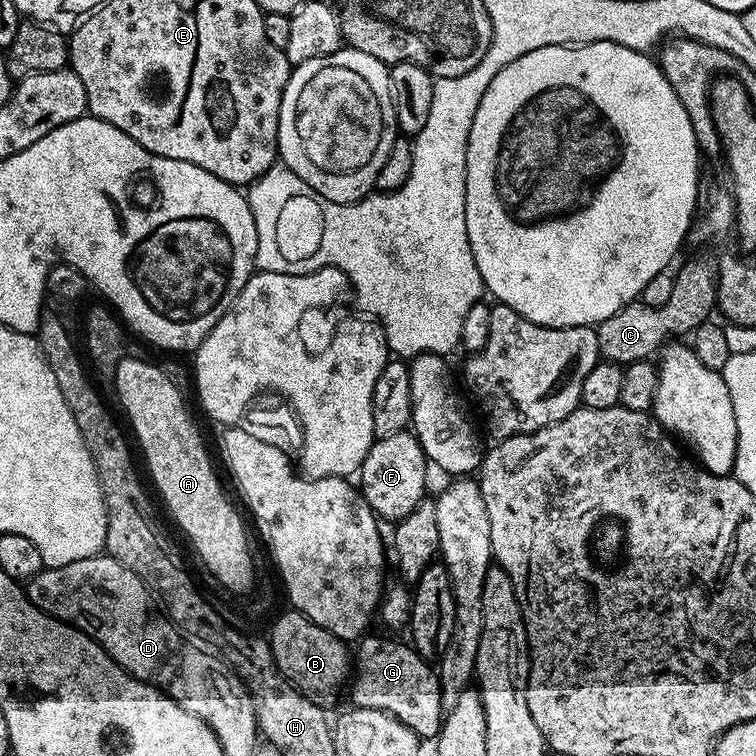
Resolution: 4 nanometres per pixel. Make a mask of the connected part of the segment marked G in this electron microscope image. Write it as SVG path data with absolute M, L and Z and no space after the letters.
M365 635L359 641L360 649L354 652L354 671L350 676L351 703L358 708L389 712L398 718L398 722L410 726L421 741L435 741L446 715L437 669L407 643L399 644L396 640L383 640L372 635Z

